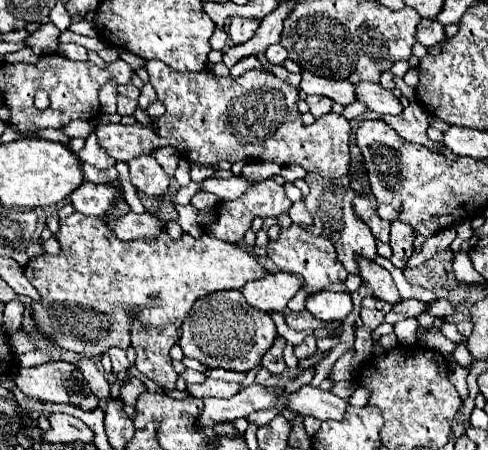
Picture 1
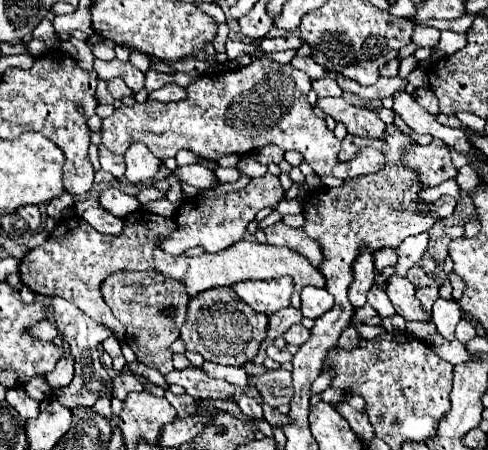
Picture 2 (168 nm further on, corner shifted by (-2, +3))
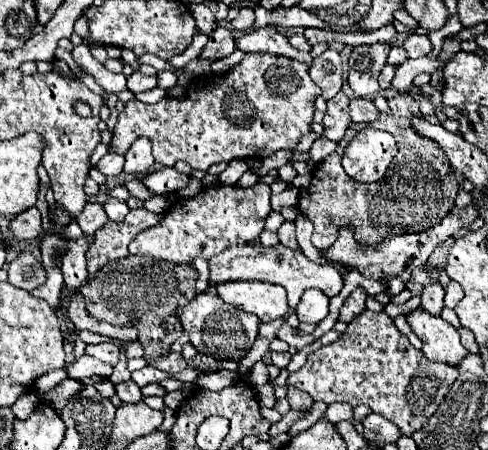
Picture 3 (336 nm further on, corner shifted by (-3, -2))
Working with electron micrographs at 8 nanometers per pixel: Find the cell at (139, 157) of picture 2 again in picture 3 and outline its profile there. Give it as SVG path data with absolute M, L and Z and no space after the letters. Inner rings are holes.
M138 137L130 149L126 151L126 163L124 163L124 171L128 175L134 177L142 177L150 171L150 167L154 165L154 157L152 157L152 145L146 137Z

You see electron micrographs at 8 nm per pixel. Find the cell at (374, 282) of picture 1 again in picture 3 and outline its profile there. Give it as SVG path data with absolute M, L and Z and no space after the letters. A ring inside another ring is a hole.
M422 309L408 313L406 319L408 319L412 331L420 337L422 353L430 361L458 367L462 363L462 359L468 355L468 351L460 343L458 331L444 319L434 317Z

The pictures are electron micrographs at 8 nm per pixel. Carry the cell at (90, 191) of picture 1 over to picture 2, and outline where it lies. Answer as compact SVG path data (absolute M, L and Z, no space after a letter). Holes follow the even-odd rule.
M115 186L107 188L105 192L101 192L99 204L107 212L111 212L115 216L123 216L123 218L129 216L131 212L137 212L139 210L139 200L135 196L131 196L131 194L125 194L123 190L119 190Z

